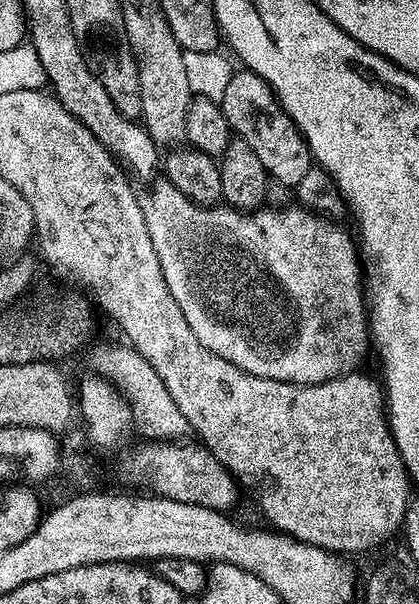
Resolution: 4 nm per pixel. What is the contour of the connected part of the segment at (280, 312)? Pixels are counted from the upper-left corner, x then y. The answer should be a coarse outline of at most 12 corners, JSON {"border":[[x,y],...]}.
{"border":[[305,208],[238,242],[290,294],[230,330],[178,294],[200,344],[245,374],[315,386],[372,343],[355,235]]}

